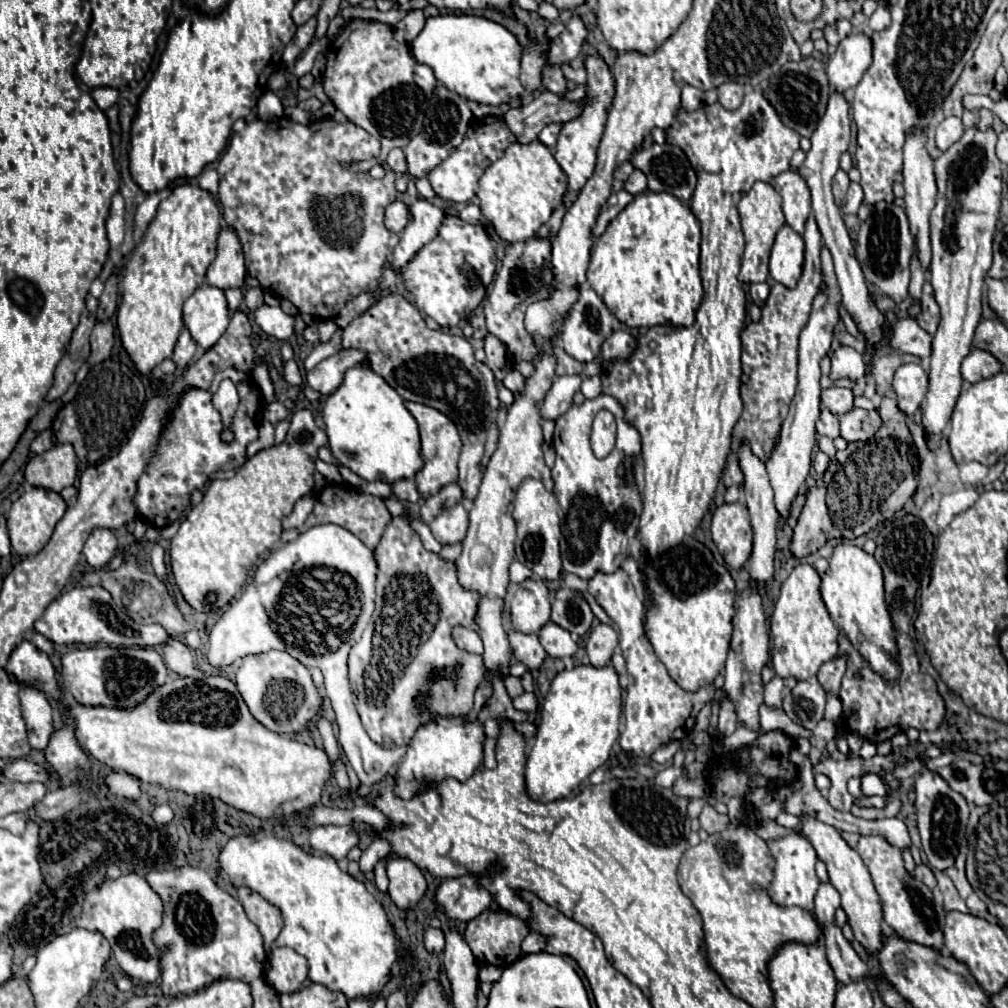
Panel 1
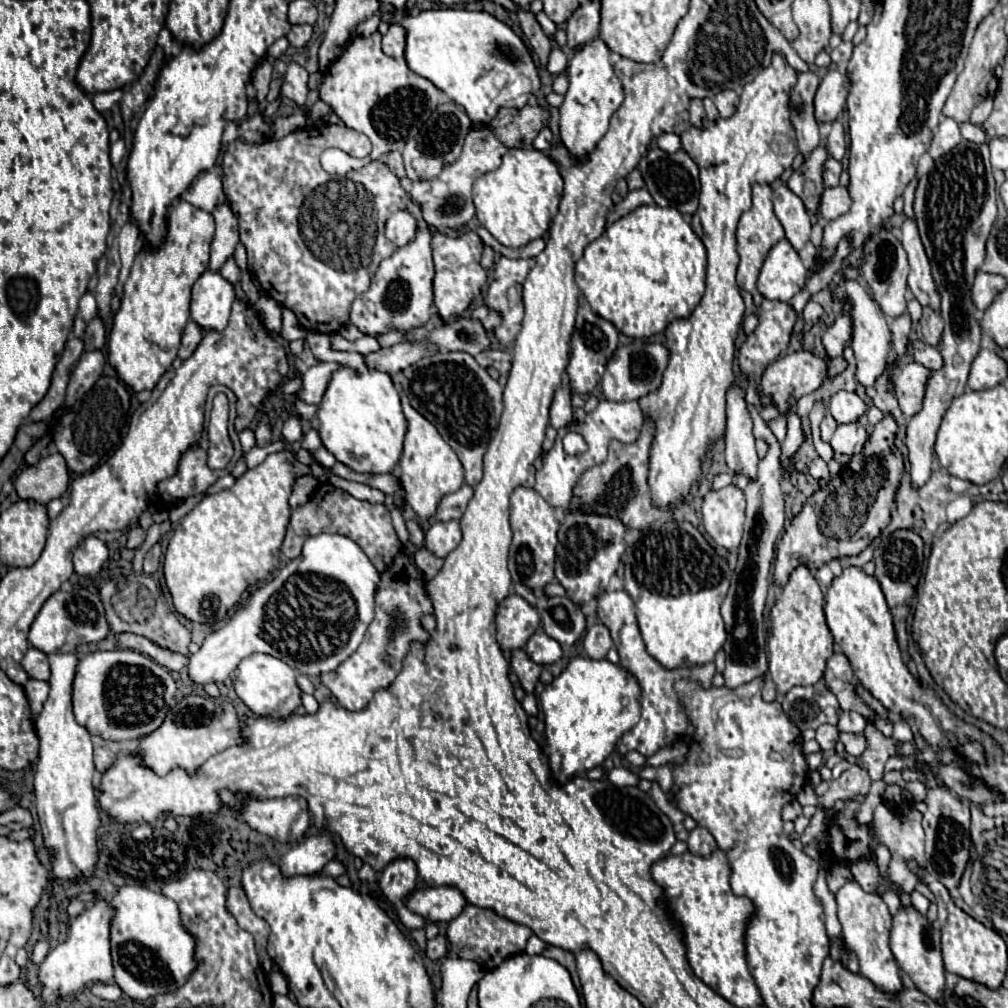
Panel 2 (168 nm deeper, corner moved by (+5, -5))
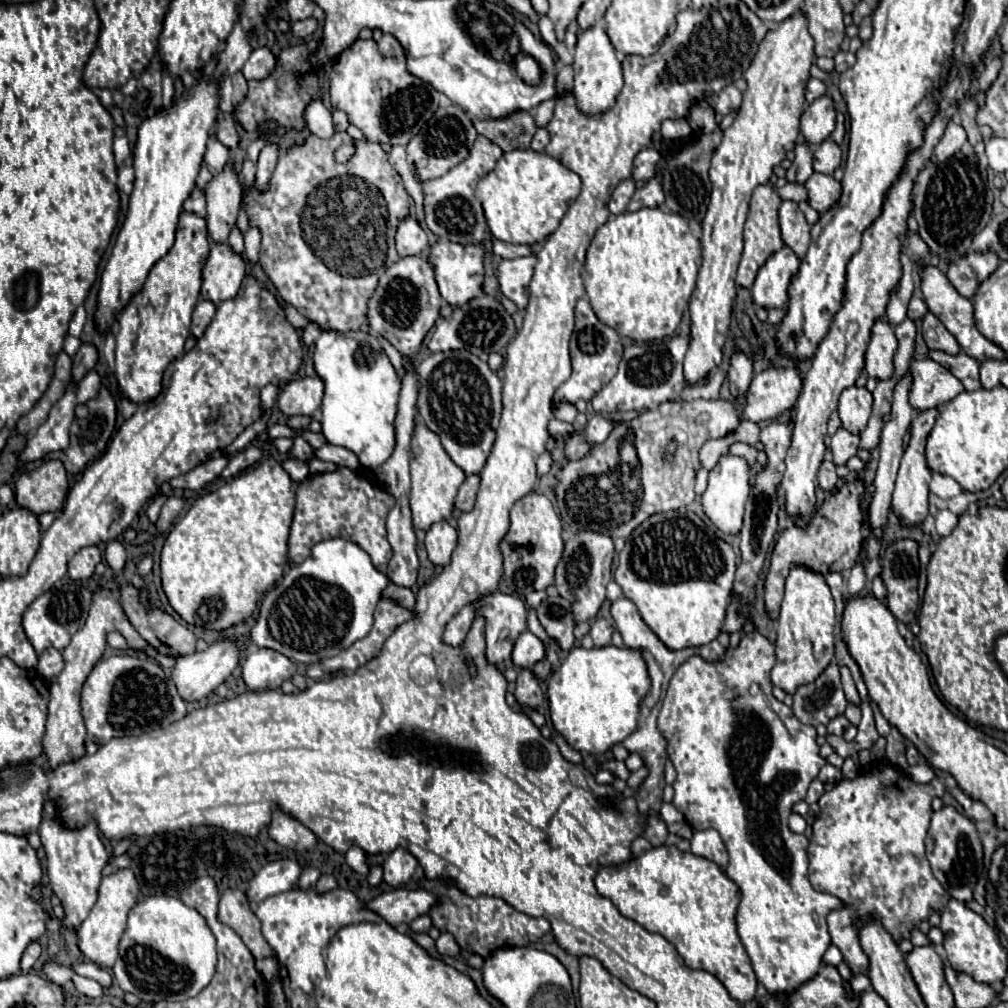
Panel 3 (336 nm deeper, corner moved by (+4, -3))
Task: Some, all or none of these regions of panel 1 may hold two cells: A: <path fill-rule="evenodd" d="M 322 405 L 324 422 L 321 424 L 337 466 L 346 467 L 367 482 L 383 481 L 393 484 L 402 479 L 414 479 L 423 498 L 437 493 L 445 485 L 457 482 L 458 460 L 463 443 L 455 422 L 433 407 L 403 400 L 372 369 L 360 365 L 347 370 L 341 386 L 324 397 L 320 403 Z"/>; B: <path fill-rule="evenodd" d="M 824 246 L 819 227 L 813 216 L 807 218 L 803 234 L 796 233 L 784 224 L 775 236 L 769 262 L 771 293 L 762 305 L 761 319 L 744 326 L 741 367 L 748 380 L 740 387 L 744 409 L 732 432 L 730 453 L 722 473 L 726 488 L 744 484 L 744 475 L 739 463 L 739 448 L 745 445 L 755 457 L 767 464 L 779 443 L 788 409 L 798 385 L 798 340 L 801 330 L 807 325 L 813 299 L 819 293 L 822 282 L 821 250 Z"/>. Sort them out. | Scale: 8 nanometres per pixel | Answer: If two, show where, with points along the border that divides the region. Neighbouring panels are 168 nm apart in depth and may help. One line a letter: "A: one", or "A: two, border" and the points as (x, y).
A: two, border (404, 400), (403, 404), (417, 426), (419, 451), (423, 462), (414, 478)
B: two, border (802, 234), (803, 262), (796, 284), (788, 287), (773, 282)

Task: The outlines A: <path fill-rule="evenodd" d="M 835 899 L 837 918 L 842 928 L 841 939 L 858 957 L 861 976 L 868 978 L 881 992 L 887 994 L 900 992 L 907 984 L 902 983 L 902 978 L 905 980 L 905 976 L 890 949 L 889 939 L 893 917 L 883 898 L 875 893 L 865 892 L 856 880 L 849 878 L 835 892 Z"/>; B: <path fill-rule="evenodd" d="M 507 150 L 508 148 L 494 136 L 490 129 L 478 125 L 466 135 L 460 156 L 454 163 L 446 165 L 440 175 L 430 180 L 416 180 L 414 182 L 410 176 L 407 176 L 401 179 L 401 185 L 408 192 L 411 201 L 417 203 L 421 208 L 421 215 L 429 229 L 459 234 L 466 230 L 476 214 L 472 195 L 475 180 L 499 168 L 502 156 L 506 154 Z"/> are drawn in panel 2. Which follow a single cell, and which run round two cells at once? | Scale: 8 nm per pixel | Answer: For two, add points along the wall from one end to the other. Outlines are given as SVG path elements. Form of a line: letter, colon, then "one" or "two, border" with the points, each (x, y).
A: one
B: one

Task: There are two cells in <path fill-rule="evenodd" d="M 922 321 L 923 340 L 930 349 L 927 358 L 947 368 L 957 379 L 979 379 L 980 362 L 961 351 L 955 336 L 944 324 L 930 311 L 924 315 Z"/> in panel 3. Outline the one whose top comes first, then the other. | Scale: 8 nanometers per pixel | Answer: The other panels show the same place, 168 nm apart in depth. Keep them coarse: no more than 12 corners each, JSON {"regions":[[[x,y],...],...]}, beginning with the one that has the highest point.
{"regions":[[[932,312],[922,321],[929,349],[961,351],[955,336]],[[930,349],[927,358],[957,379],[979,379],[980,362],[959,351]]]}

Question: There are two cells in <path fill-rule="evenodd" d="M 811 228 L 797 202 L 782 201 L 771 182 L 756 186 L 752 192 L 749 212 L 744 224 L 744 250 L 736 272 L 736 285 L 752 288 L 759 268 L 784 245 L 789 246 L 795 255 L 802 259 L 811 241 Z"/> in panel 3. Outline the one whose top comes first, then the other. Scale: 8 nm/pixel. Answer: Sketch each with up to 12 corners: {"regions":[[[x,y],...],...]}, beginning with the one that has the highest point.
{"regions":[[[771,182],[754,188],[736,285],[752,288],[759,268],[784,246],[782,199]],[[783,200],[778,220],[784,245],[807,253],[811,225],[797,202]]]}

